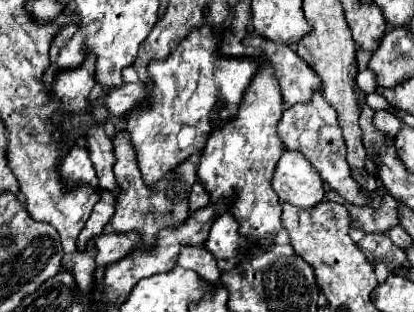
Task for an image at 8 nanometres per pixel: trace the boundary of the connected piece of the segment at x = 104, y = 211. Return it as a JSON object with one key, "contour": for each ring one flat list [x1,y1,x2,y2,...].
{"contour":[[101,190,101,200,95,204,85,228,79,234,79,240,77,240,79,250,85,250,89,240,93,240,95,236,103,234,103,228,111,220,113,214,115,214,115,196,109,194,107,190]]}

